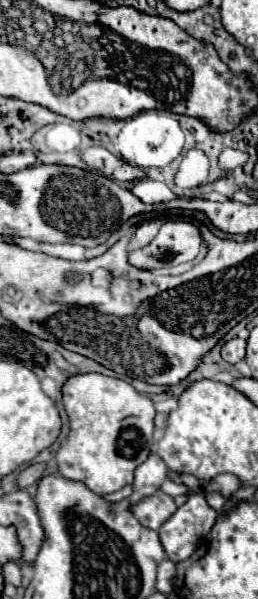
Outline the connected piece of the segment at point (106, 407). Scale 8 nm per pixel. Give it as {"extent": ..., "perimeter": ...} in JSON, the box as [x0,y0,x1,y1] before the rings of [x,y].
{"extent":[57,373,155,495],"perimeter":[[[85,373],[67,379],[63,385],[63,405],[71,421],[71,433],[67,443],[57,451],[57,467],[65,479],[79,481],[97,495],[107,495],[119,491],[133,483],[133,473],[137,465],[145,463],[153,447],[153,417],[155,409],[147,395],[137,393],[129,383],[99,373]]]}

